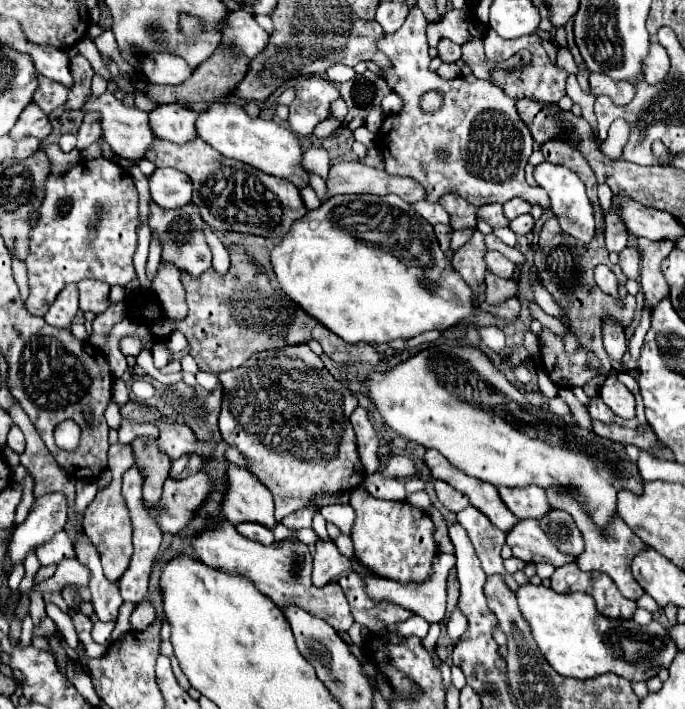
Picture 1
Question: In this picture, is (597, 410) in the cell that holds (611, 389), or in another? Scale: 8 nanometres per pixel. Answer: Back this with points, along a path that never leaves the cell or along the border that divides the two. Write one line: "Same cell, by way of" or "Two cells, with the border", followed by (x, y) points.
Two cells, with the border (599, 395), (600, 398), (604, 401), (604, 404), (606, 404), (606, 406), (609, 406), (610, 410), (614, 412), (615, 417)

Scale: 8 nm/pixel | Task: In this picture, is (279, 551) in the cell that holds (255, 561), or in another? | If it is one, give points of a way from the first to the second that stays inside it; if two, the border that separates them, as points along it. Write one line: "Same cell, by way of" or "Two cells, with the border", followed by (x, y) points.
Same cell, by way of (267, 561)

